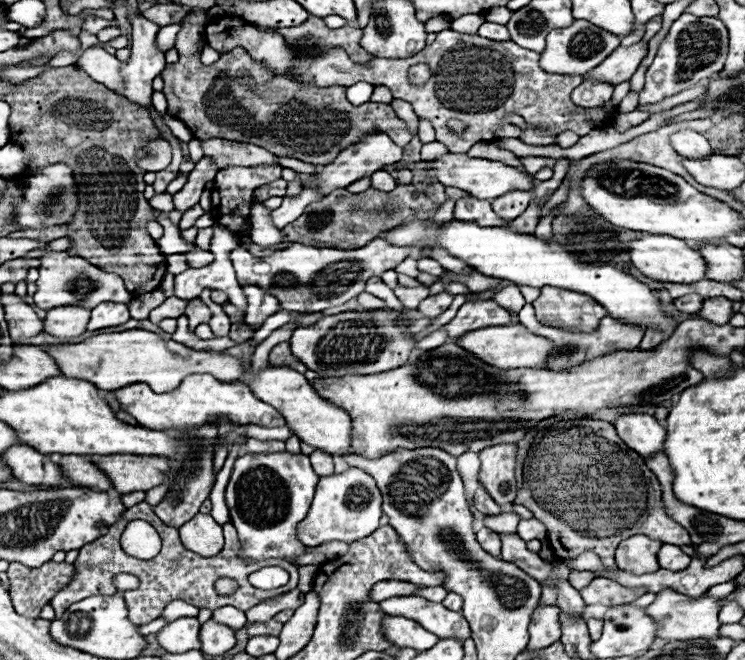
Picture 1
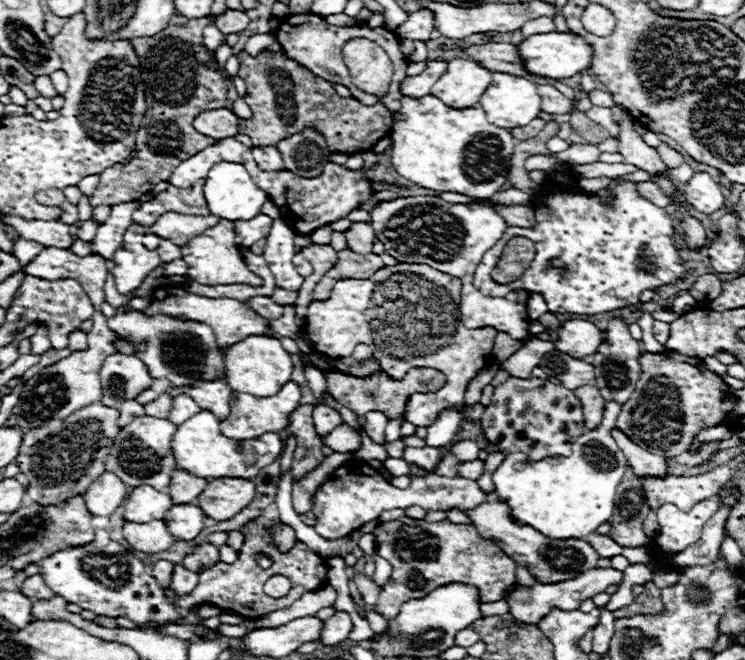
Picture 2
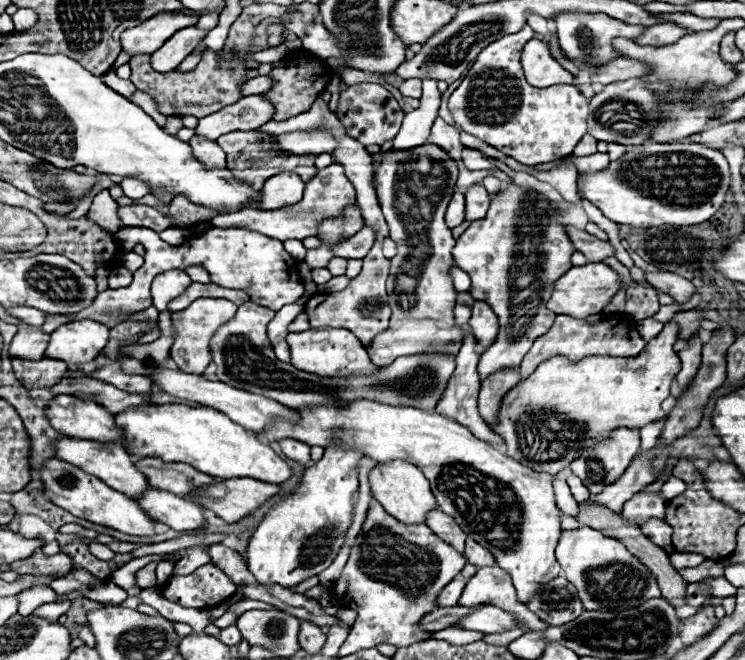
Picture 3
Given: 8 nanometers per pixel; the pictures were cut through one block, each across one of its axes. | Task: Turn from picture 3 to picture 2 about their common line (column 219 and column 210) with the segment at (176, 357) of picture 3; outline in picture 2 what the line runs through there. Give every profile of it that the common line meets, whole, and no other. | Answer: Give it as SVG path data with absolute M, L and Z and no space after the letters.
M158 287L152 295L152 302L148 308L144 308L146 316L170 316L170 318L186 318L194 322L204 322L212 328L216 336L218 348L228 348L240 340L244 340L248 334L264 334L270 326L270 322L262 316L258 316L254 310L250 310L244 302L232 300L232 298L206 298L192 292L182 292L182 298L174 294L171 287Z

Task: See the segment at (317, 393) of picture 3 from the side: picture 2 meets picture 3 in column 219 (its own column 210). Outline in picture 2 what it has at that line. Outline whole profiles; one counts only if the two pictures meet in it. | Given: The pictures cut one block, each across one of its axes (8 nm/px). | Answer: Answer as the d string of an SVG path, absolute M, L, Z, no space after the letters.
M122 308L114 318L108 318L108 326L124 340L134 344L146 342L146 348L138 352L140 360L146 362L152 378L166 376L174 386L190 384L198 386L202 382L214 380L216 376L224 376L222 356L226 350L216 346L216 338L212 330L202 322L188 322L188 320L172 320L162 316L144 316L142 312L124 312Z

